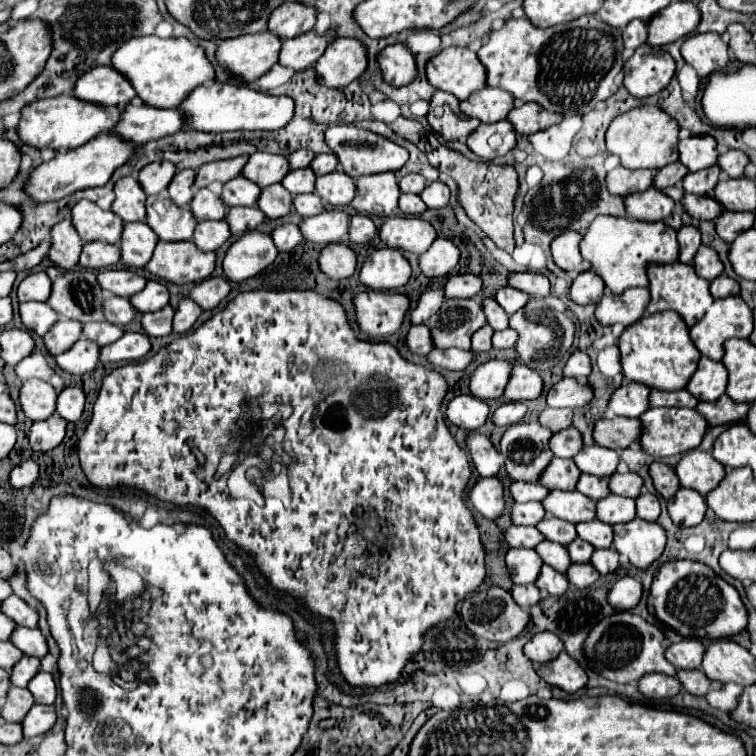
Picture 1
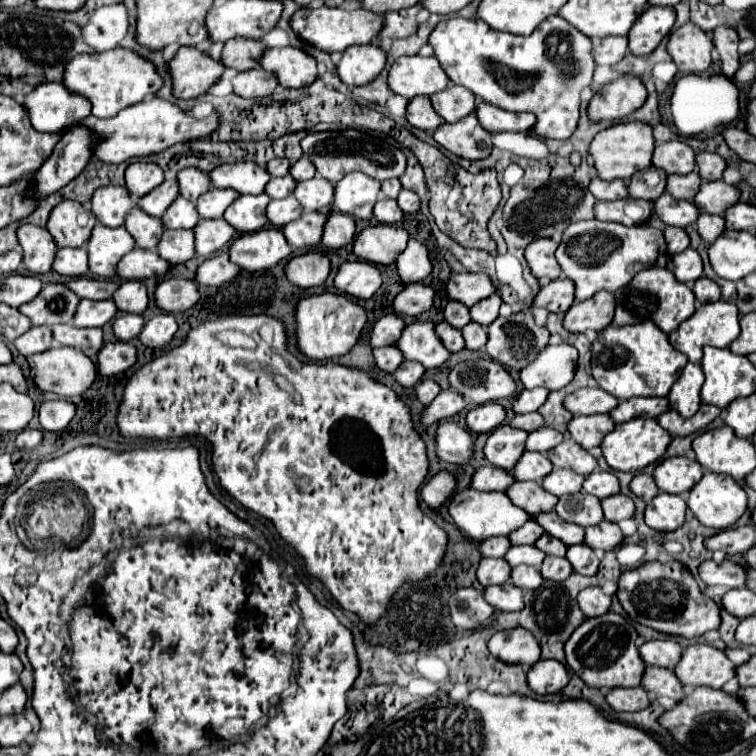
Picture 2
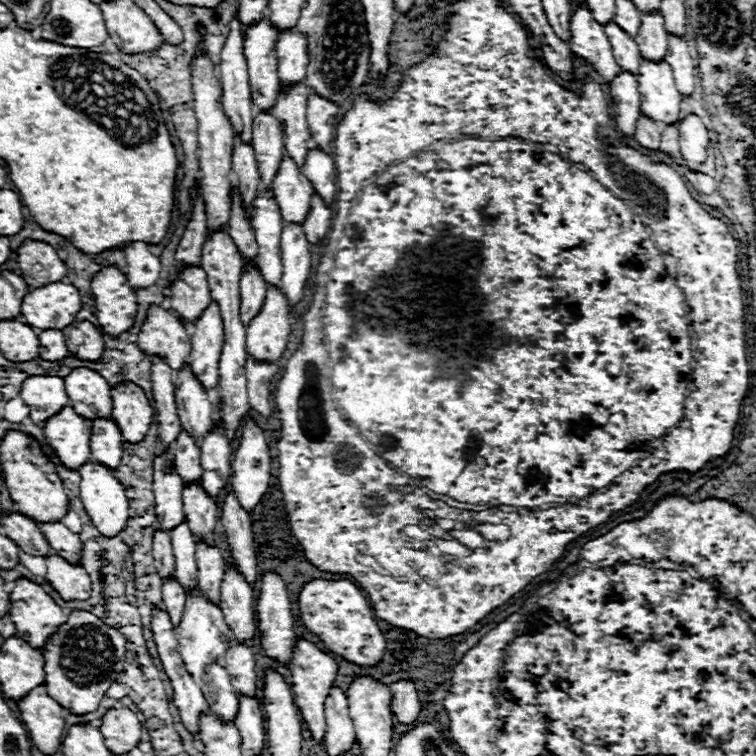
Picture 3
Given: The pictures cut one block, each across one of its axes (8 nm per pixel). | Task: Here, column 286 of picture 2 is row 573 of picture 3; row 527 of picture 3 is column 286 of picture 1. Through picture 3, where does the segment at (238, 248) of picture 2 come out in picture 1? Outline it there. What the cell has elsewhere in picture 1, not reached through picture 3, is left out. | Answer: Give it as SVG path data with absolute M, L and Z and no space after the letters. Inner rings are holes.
M280 224L274 232L272 232L272 240L276 244L276 248L280 252L290 252L294 250L300 242L302 242L302 232L296 224Z

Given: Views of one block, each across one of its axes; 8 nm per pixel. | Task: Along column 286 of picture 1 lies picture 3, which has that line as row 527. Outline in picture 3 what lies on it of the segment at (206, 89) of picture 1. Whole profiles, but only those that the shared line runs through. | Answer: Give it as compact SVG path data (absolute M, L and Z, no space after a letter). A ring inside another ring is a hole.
M94 460L80 466L78 472L82 476L80 498L82 498L82 504L84 504L90 520L94 522L94 526L102 534L108 534L108 536L120 534L124 530L126 522L128 522L128 500L126 500L126 494L124 494L124 486L114 478L110 468L106 468L100 462L94 462Z

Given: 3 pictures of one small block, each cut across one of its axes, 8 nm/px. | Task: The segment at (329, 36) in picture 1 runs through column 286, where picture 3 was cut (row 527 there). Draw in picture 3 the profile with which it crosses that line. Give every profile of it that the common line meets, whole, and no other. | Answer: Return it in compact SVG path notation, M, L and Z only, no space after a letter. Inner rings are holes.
M38 522L38 526L44 532L44 538L48 538L48 544L62 558L68 558L68 562L80 562L80 538L78 538L78 534L70 532L62 522Z

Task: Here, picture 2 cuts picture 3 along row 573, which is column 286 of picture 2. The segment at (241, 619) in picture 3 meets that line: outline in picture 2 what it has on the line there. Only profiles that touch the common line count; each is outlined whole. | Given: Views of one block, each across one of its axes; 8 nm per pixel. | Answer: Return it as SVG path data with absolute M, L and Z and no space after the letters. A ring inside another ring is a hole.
M304 212L298 220L286 224L282 228L282 232L284 232L286 240L292 244L292 248L306 250L306 248L320 244L326 220L328 220L328 216L322 212Z

